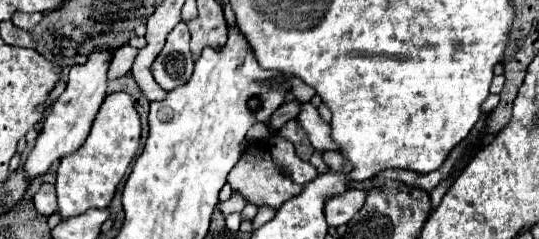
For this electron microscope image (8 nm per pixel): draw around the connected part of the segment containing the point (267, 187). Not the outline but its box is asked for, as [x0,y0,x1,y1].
[227,144,301,208]

